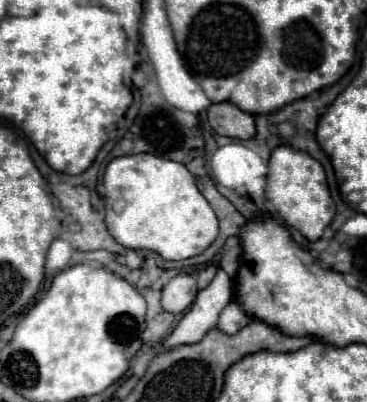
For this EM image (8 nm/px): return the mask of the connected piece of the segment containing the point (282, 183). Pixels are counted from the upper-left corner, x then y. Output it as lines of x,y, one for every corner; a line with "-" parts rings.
280,146
270,156
270,172
266,178
266,198
276,208
278,216
284,224
298,230
310,242
320,240
324,228
332,222
336,214
336,206
330,198
326,186
326,174
318,160
308,156
306,152
294,150
290,146

